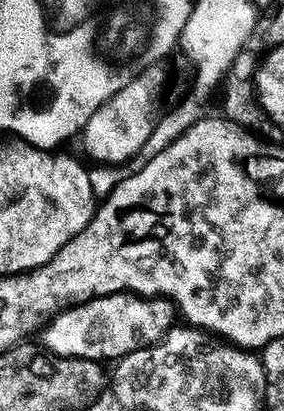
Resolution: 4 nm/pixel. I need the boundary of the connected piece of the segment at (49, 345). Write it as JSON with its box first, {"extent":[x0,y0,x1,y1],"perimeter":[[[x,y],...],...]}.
{"extent":[42,293,177,363],"perimeter":[[[111,293],[107,297],[95,297],[84,305],[75,305],[72,309],[65,309],[56,313],[42,330],[42,348],[56,357],[84,357],[90,361],[100,363],[110,362],[112,359],[123,357],[135,349],[143,349],[163,337],[172,329],[177,321],[177,310],[172,302],[161,297],[141,297],[138,293]]]}

